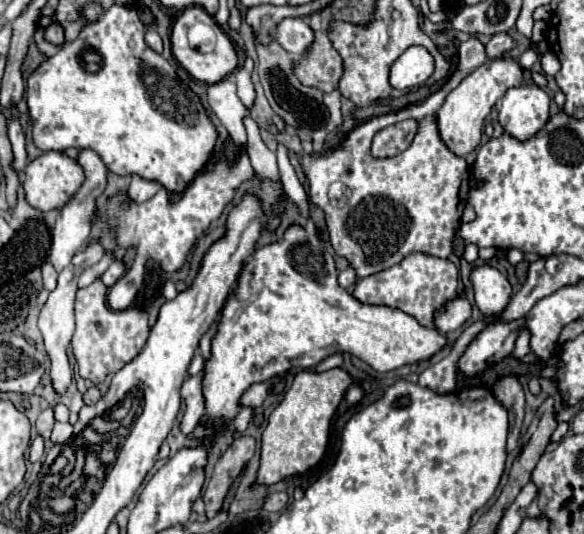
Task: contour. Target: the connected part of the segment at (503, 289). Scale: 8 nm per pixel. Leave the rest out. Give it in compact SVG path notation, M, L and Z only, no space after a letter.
M490 264L474 266L470 272L470 282L476 296L476 306L482 314L498 314L510 300L508 278Z

